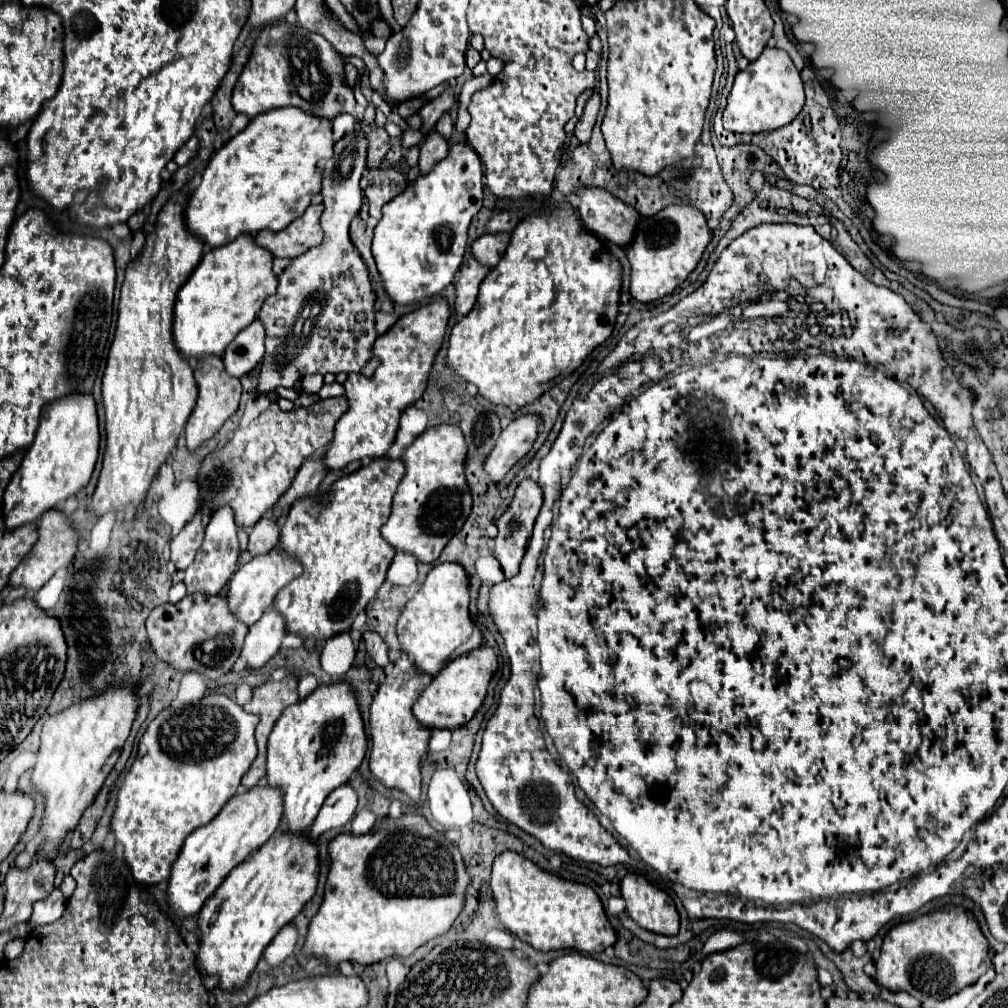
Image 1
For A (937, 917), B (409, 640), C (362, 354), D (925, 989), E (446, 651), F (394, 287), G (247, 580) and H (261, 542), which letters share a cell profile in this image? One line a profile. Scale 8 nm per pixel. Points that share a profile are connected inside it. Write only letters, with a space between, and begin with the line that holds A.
A D
B E
C
F
G
H

